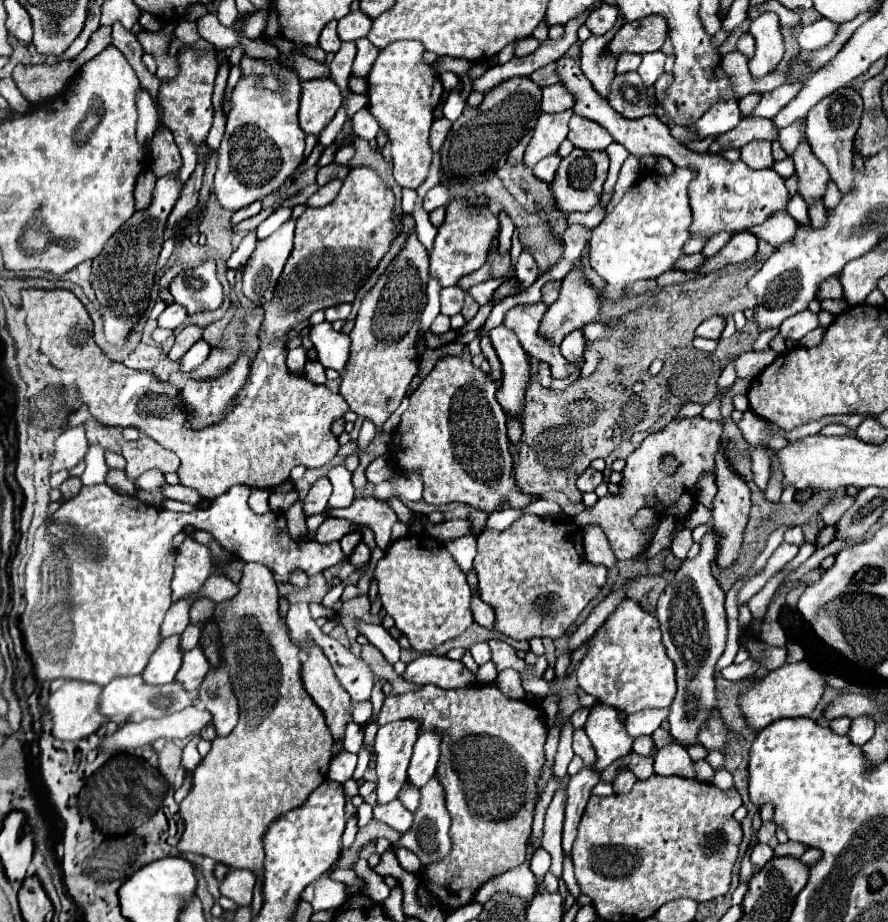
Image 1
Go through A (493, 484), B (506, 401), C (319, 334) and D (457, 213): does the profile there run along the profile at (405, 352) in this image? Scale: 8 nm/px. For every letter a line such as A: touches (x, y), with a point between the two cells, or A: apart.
A: touches (389, 443)
B: apart
C: touches (349, 354)
D: touches (428, 265)

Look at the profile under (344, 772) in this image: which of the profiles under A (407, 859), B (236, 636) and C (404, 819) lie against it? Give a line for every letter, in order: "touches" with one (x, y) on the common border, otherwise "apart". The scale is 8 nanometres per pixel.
A: apart
B: touches (329, 766)
C: apart

